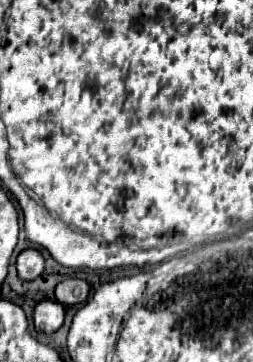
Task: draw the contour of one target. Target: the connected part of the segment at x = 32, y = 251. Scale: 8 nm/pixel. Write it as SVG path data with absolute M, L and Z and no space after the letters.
M26 248L18 254L16 268L18 268L18 276L22 280L34 280L44 270L44 258L36 248Z

